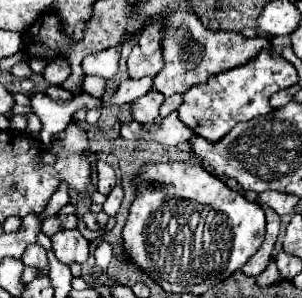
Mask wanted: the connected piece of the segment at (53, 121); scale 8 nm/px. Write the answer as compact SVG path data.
M34 92L28 94L30 98L30 106L36 112L36 116L42 122L42 130L38 134L40 144L48 146L50 138L58 132L62 132L66 128L66 124L72 120L72 114L80 108L92 108L92 106L102 106L102 100L96 100L88 94L78 94L74 96L70 102L54 102L50 100L46 94Z

